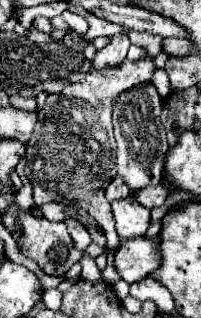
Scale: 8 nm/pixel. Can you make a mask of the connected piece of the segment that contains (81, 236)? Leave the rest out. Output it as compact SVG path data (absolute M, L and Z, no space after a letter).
M66 218L64 222L66 222L68 232L70 232L72 240L74 240L74 248L76 248L76 250L80 250L80 252L84 252L84 250L86 250L86 246L92 242L92 240L90 240L88 230L86 230L78 220L74 220L74 218Z

